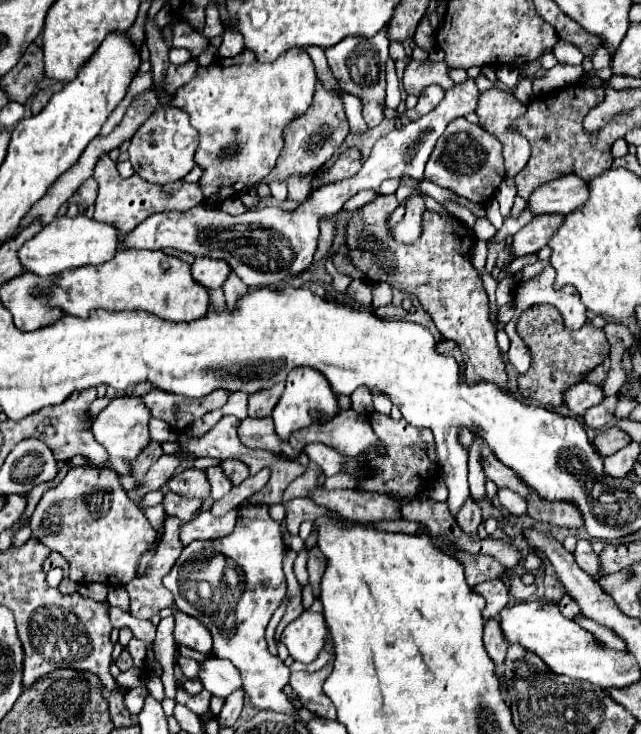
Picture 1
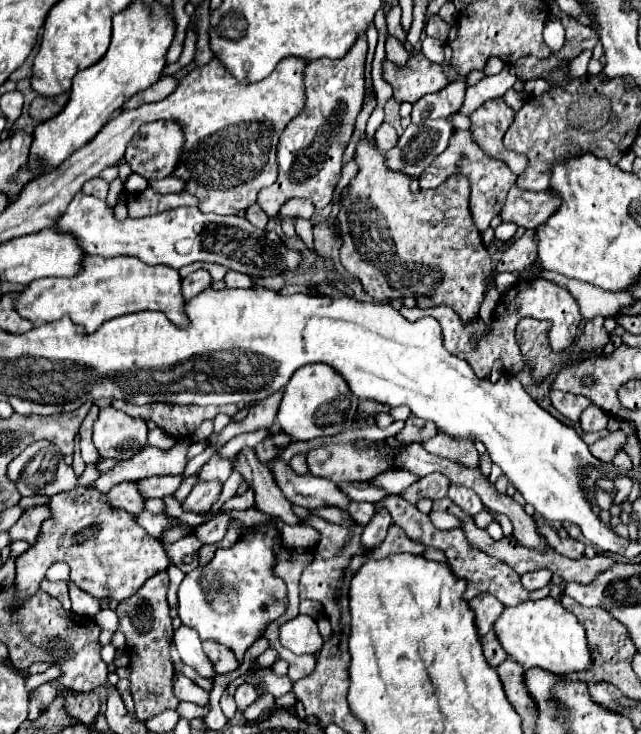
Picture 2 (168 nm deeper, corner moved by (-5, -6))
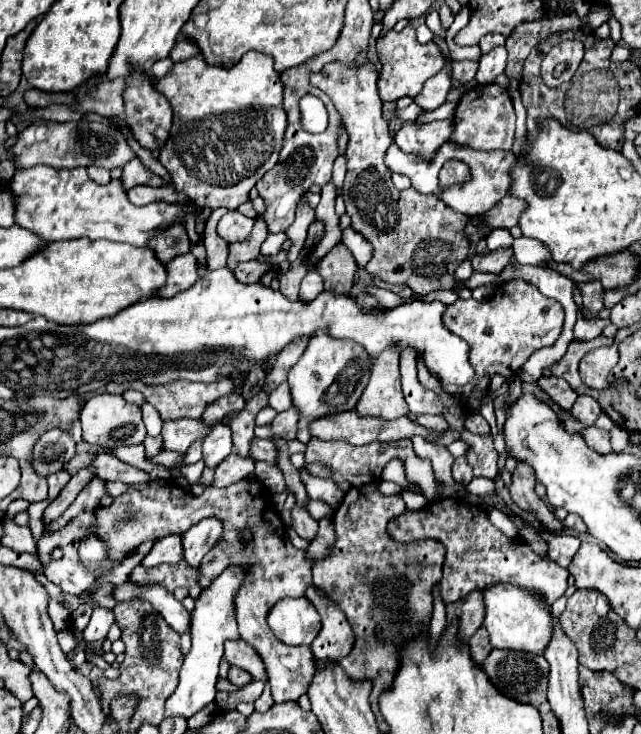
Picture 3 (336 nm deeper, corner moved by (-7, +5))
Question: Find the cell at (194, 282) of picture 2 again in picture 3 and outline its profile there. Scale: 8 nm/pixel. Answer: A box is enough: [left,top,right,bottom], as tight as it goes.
[153,253,199,297]

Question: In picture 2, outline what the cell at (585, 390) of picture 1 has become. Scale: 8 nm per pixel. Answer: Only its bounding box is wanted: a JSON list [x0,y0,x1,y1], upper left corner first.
[551,390,593,422]

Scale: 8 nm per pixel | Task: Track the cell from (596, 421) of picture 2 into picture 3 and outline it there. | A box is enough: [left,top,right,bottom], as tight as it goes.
[571,395,603,427]

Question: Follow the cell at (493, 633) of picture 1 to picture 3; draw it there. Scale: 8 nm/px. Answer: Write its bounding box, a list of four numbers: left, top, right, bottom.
[467,627,491,665]

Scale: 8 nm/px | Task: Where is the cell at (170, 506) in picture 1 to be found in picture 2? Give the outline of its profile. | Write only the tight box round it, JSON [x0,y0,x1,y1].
[181,482,221,514]

